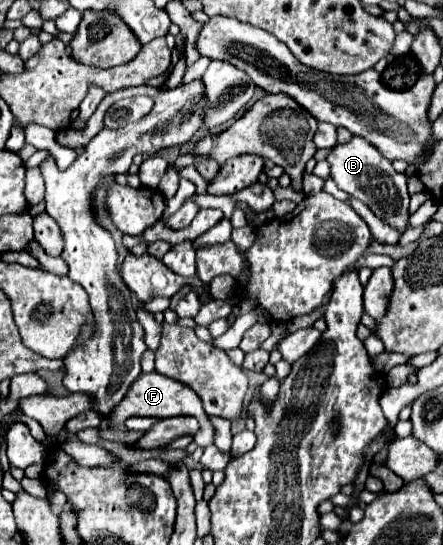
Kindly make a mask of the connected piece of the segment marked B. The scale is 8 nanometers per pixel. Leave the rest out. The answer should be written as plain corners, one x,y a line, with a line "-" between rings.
352,135
348,143
334,145
326,161
330,163
330,177
336,181
340,189
366,203
380,219
384,219
392,227
396,229
408,227
410,195
406,191
406,175
398,173
374,145
370,145
364,137

